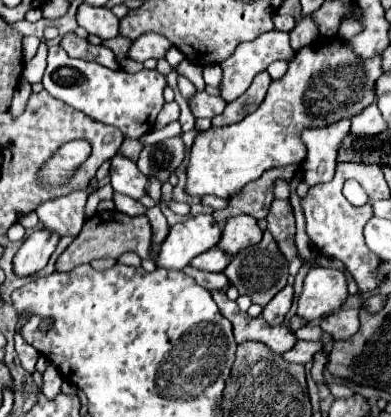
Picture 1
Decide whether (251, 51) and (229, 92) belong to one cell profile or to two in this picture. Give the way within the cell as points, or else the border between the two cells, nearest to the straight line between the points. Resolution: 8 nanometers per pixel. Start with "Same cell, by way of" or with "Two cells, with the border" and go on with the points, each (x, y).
Same cell, by way of (244, 72)

